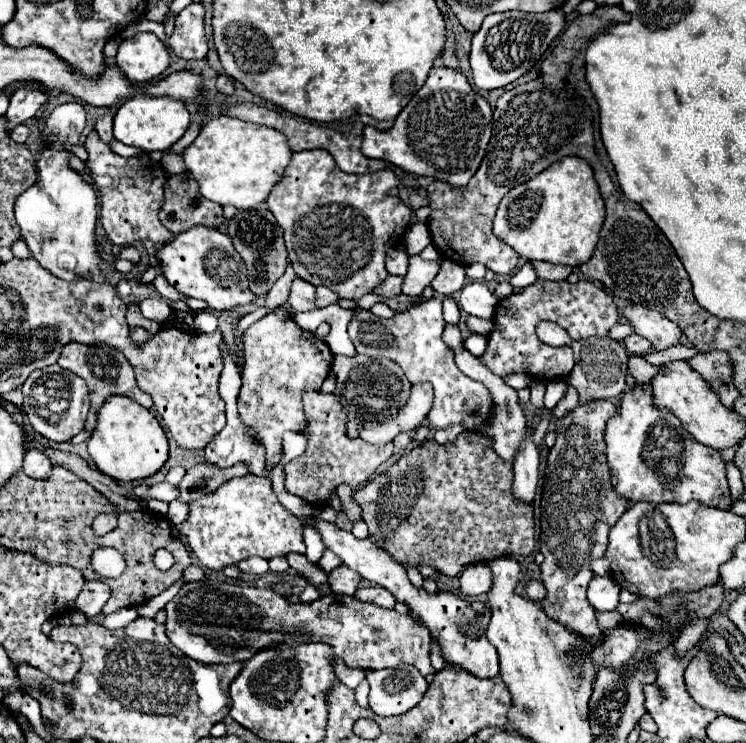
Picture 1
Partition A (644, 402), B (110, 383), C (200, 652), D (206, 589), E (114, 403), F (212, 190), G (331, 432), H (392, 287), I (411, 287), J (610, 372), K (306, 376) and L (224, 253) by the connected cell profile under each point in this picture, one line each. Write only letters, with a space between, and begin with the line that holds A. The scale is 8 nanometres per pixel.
A
B
C D
E
F
G
H
I
J
K
L

